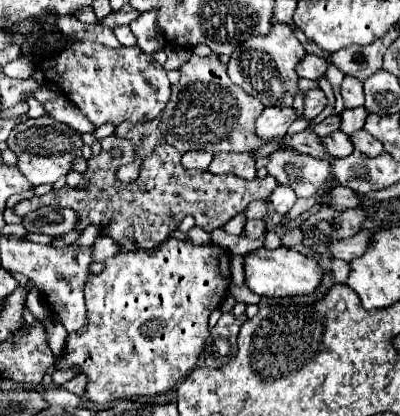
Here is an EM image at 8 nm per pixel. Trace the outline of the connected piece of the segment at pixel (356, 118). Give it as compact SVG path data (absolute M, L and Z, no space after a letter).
M365 107L343 109L343 111L341 111L341 117L343 117L343 123L341 123L341 131L345 131L347 135L353 135L355 131L363 129L367 115L369 115L369 113L365 111Z

